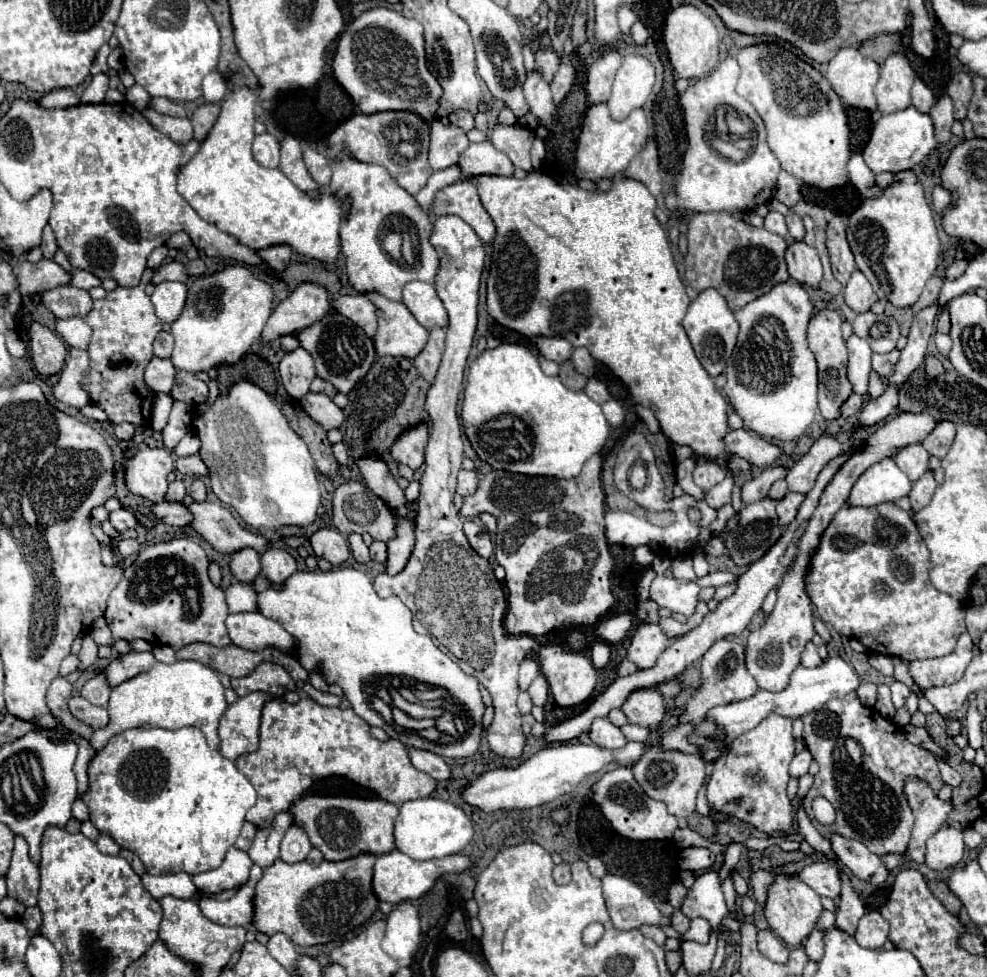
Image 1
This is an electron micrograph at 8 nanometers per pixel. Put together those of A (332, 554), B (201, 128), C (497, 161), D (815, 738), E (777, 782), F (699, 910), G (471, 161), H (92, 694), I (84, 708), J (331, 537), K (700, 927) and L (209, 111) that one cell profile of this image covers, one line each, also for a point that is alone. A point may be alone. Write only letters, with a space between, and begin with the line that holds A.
A J
B L
C G
D
E
F
H
I
K

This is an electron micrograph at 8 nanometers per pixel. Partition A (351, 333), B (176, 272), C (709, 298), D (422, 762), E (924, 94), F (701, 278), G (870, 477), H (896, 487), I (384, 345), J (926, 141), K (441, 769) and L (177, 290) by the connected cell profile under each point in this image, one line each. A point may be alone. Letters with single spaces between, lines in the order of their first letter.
A
B
C
D K
E
F
G H
I
J
L

